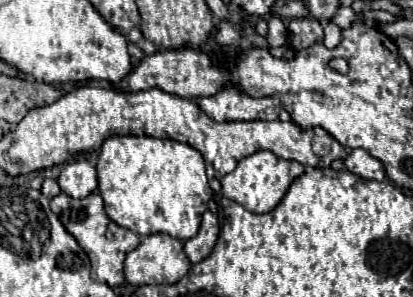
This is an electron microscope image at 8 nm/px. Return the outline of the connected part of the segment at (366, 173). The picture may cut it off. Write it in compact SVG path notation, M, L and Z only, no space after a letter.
M352 149L350 155L344 159L344 165L348 171L352 171L354 175L360 175L364 179L376 179L376 181L386 179L384 165L364 149Z

